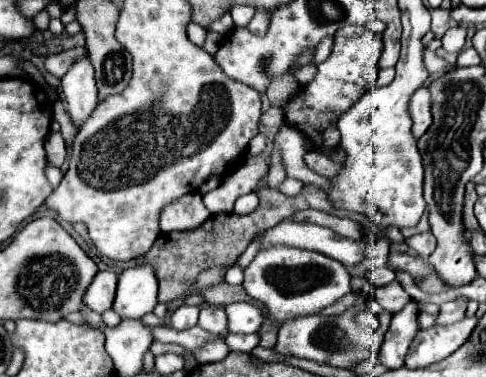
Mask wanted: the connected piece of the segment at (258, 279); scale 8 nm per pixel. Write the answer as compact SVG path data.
M272 245L262 249L252 263L244 269L244 289L266 309L266 315L276 327L282 327L290 319L304 315L316 315L328 305L336 303L340 297L352 291L348 267L340 261L326 257L316 251L296 249L288 245Z

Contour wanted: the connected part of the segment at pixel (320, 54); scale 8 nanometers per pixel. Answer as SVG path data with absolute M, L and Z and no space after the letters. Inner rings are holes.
M333 36L325 37L318 47L315 49L314 60L312 63L314 65L318 65L322 61L324 61L329 55L333 45Z

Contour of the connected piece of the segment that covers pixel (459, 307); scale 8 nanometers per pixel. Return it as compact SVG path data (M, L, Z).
M458 297L454 301L448 301L440 307L438 311L438 317L436 317L436 323L438 325L450 325L450 323L456 323L460 319L466 317L466 297Z

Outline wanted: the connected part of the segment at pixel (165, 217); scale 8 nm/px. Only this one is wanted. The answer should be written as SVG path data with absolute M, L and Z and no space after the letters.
M190 193L172 201L160 217L162 231L192 231L198 229L206 219L210 219L208 209L202 205L200 193Z

